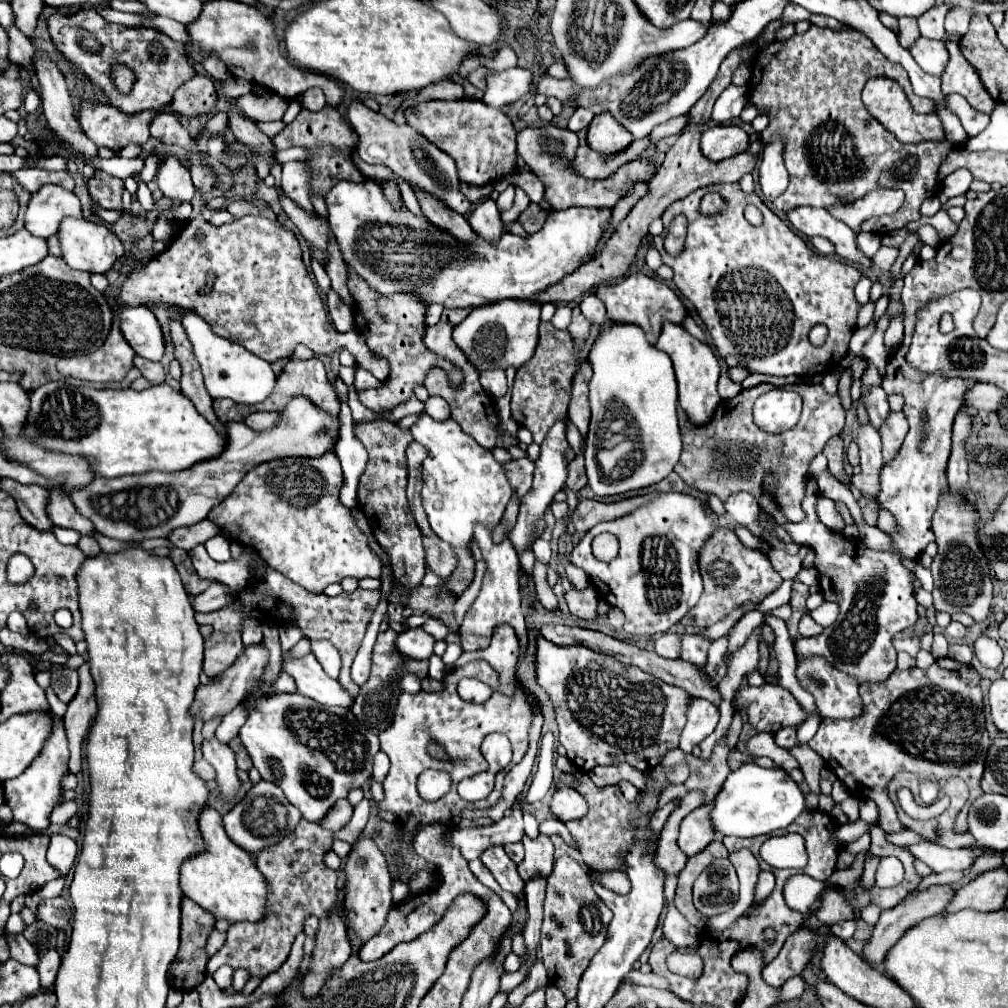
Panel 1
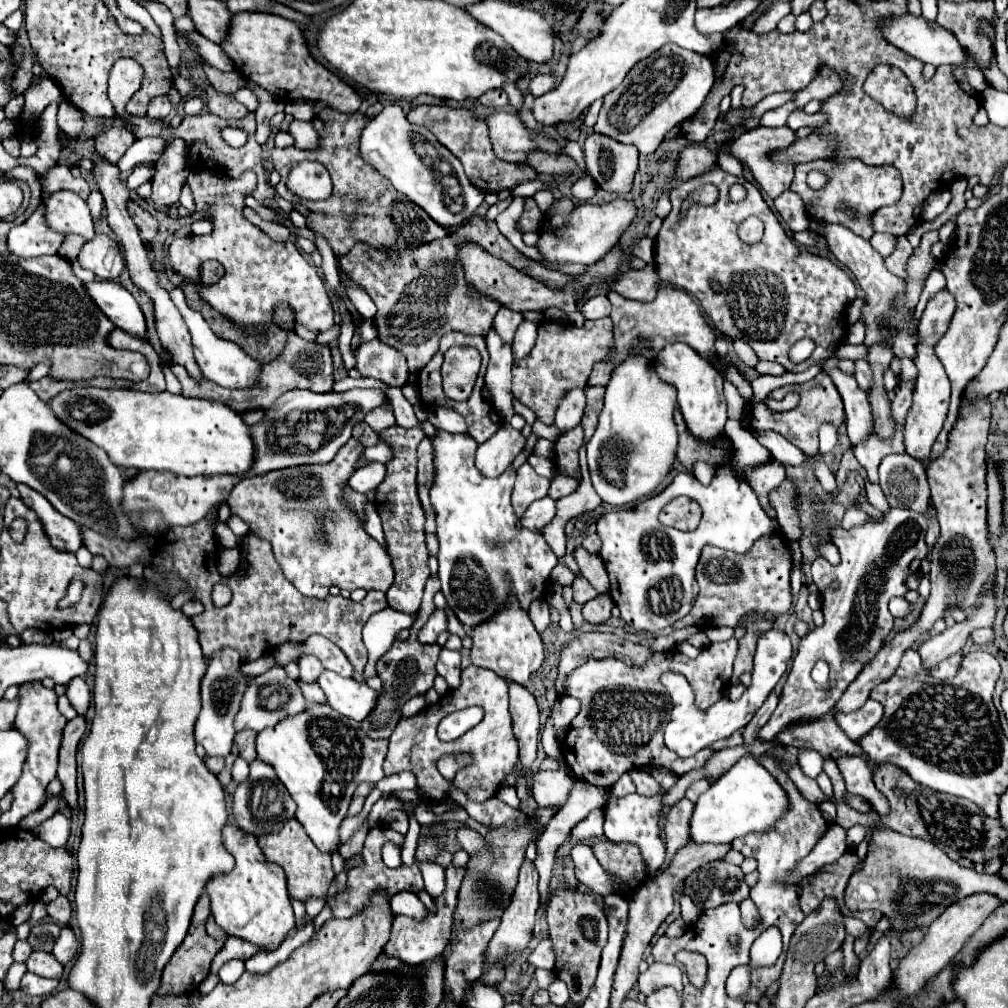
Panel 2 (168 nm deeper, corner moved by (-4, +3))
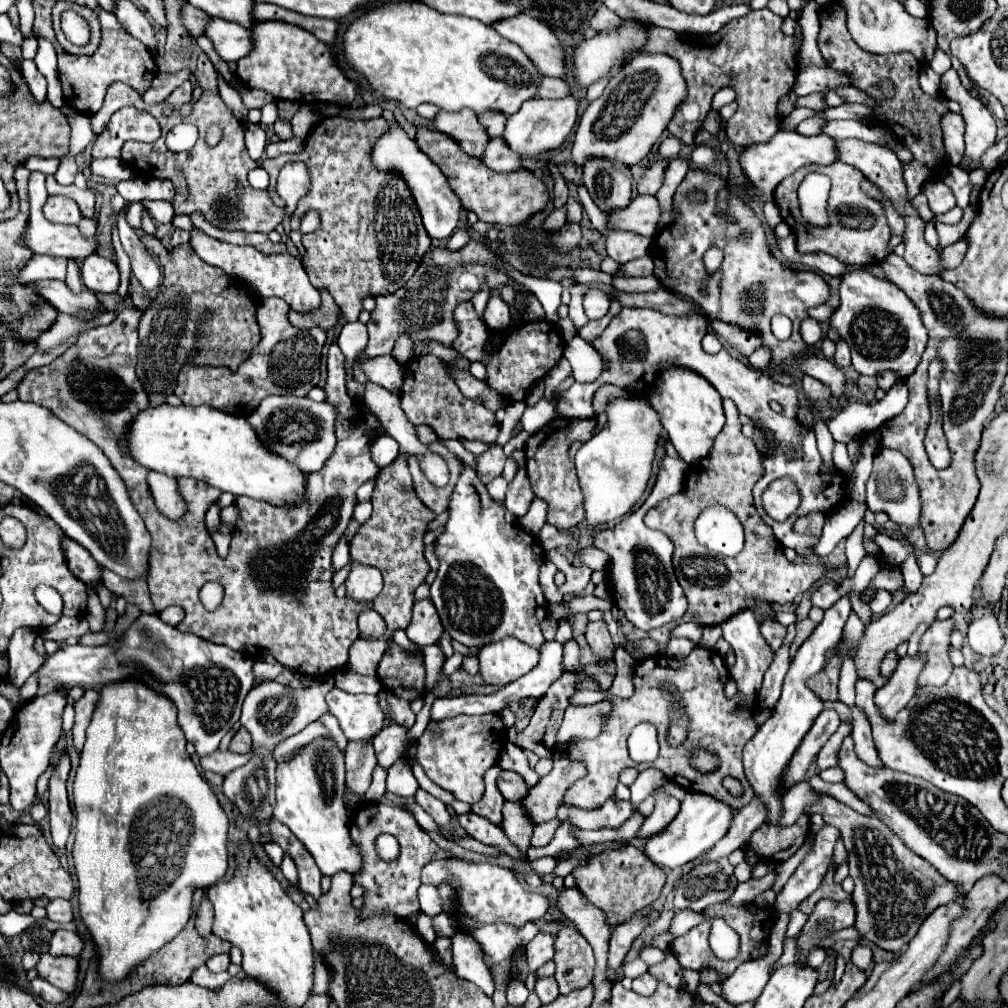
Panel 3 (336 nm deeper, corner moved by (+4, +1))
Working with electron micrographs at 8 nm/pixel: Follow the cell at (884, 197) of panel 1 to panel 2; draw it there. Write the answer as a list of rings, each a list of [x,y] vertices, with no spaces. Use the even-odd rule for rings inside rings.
[[[812,160],[806,164],[798,164],[796,176],[794,176],[790,188],[794,192],[798,192],[800,198],[804,200],[808,216],[812,214],[818,220],[842,224],[866,240],[870,240],[870,236],[874,234],[874,230],[868,224],[870,214],[882,206],[896,204],[902,194],[900,172],[896,172],[896,168],[892,168],[892,166],[866,166],[860,160],[846,160],[842,166],[832,166],[832,162],[828,162],[828,160]],[[810,170],[822,170],[826,174],[828,182],[824,188],[812,190],[806,184],[806,176]]]

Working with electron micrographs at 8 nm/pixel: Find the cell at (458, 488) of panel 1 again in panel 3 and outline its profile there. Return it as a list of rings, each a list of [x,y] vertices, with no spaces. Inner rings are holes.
[[[470,466],[462,468],[460,480],[450,500],[450,518],[446,522],[446,532],[436,540],[436,556],[440,568],[436,580],[430,588],[430,598],[438,610],[444,630],[464,646],[482,648],[492,642],[500,642],[508,636],[540,650],[546,642],[542,634],[542,620],[548,618],[548,604],[538,584],[538,570],[544,562],[544,550],[536,536],[524,532],[518,524],[508,524],[504,520],[504,504],[498,504],[486,492],[486,486],[478,480]]]

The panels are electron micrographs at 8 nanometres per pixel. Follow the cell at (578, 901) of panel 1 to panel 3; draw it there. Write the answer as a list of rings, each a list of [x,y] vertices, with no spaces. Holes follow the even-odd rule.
[[[560,924],[560,932],[556,936],[554,962],[556,962],[554,976],[560,986],[560,994],[568,994],[592,982],[594,976],[592,946],[582,934],[578,934],[568,924]]]

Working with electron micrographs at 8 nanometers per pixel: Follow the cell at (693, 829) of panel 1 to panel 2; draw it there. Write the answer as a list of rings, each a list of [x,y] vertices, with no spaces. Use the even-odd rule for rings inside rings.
[[[682,798],[680,802],[676,802],[668,814],[668,822],[666,822],[666,858],[664,864],[650,876],[654,878],[659,874],[672,860],[676,850],[684,844],[690,842],[690,818],[694,812],[694,804],[688,798]]]

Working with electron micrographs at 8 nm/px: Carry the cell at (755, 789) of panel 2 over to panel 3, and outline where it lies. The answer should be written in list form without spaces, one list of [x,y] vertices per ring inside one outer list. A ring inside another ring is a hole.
[[[688,792],[686,798],[682,800],[682,808],[676,814],[676,818],[660,834],[648,836],[644,854],[656,866],[664,866],[664,868],[684,866],[686,862],[690,862],[690,860],[698,858],[700,854],[708,852],[728,832],[732,818],[734,818],[732,808],[728,808],[724,802],[720,802],[720,800],[716,800],[708,794]]]

